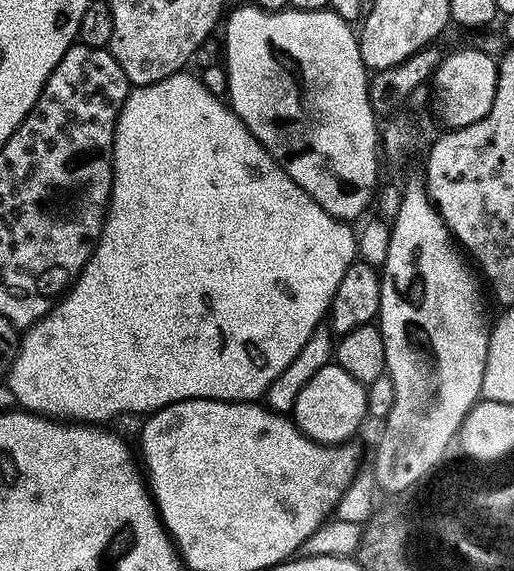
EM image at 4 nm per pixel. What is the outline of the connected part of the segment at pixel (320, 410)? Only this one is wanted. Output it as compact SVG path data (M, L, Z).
M329 365L321 369L321 373L314 375L313 381L309 381L305 389L301 389L293 412L293 422L304 435L328 445L348 442L354 436L351 434L367 418L366 386L349 377L349 373L345 373L345 369L338 365Z

